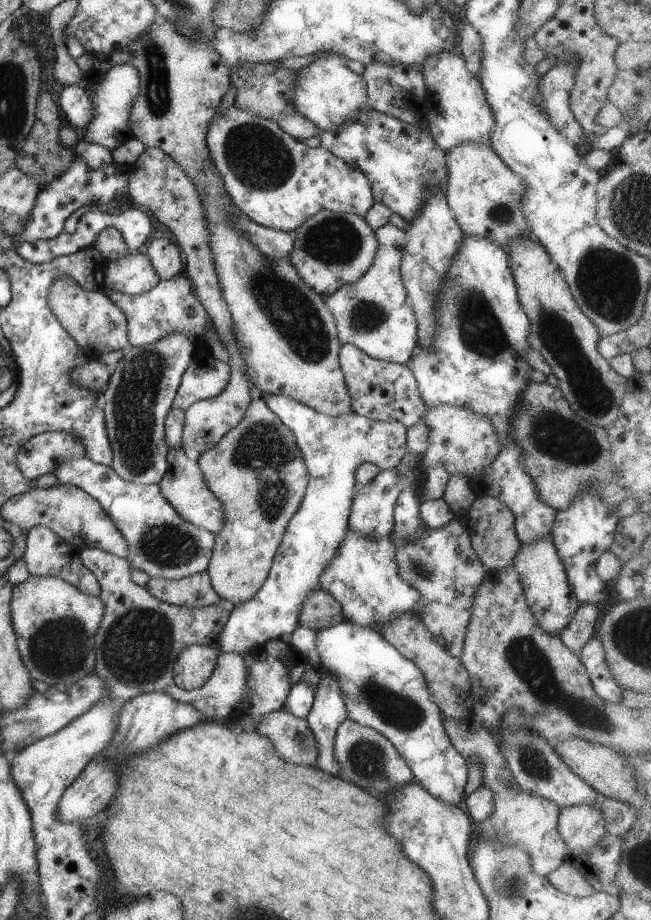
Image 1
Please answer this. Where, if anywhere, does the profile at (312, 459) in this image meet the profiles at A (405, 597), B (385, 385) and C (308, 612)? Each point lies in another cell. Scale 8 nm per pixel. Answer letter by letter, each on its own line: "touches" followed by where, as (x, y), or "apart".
A: touches (331, 558)
B: touches (379, 420)
C: touches (301, 604)

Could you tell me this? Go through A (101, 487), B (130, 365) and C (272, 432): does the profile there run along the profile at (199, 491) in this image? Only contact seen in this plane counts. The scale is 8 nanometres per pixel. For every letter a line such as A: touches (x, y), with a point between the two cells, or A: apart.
A: touches (179, 515)
B: touches (166, 465)
C: touches (212, 493)

